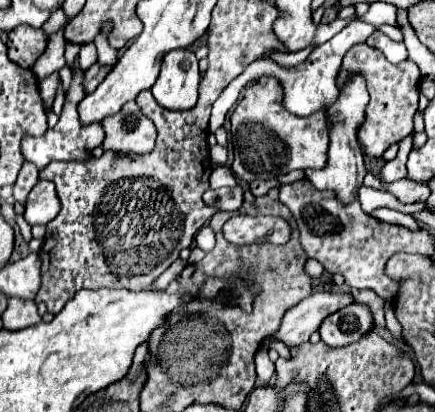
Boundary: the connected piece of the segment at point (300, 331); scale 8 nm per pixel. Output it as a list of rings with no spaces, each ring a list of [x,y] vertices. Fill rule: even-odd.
[[[315,292],[307,298],[303,298],[297,306],[293,306],[285,314],[285,318],[281,322],[281,330],[275,334],[275,338],[285,342],[289,348],[301,346],[303,342],[309,340],[309,336],[315,330],[319,330],[321,322],[329,314],[333,314],[353,302],[355,300],[353,300],[351,292]]]

